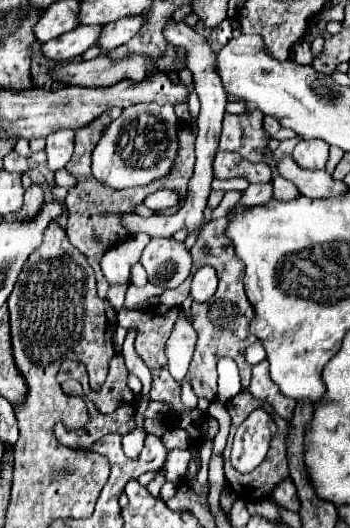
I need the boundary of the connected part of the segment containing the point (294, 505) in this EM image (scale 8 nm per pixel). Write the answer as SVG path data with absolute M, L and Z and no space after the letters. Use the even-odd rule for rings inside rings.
M291 477L283 479L281 485L277 483L271 497L273 497L281 507L285 507L285 509L291 509L291 511L297 511L297 509L299 509L299 499L297 499L297 493L295 493L295 483L291 481Z

